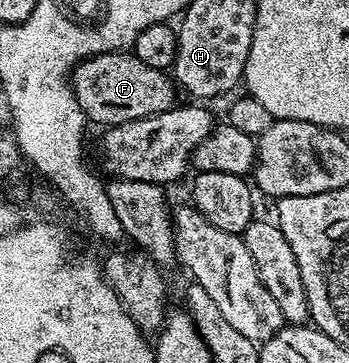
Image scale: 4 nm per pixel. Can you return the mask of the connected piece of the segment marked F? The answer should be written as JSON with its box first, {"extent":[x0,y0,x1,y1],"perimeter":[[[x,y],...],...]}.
{"extent":[70,53,176,128],"perimeter":[[[113,53],[83,58],[70,71],[70,91],[84,110],[85,120],[104,123],[105,128],[116,123],[145,119],[173,106],[176,95],[173,82],[165,72],[142,65],[135,53]]]}

